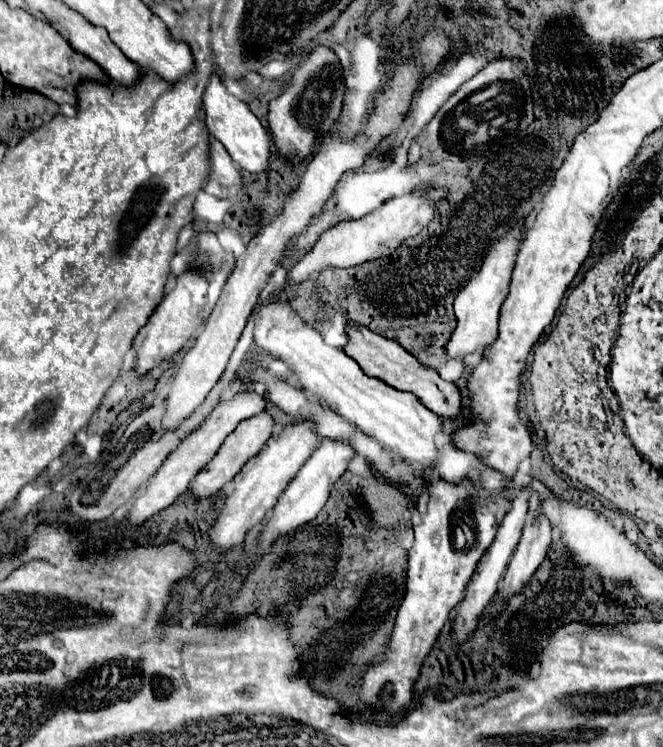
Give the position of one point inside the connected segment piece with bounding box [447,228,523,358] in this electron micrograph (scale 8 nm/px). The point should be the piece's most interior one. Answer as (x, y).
(477, 305)

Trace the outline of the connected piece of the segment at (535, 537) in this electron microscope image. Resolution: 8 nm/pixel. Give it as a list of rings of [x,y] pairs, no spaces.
[[[535,516],[535,520],[529,520],[525,524],[523,536],[507,564],[507,572],[501,580],[503,598],[517,594],[525,586],[525,582],[531,580],[533,572],[547,556],[549,544],[551,544],[551,524],[545,516]]]

